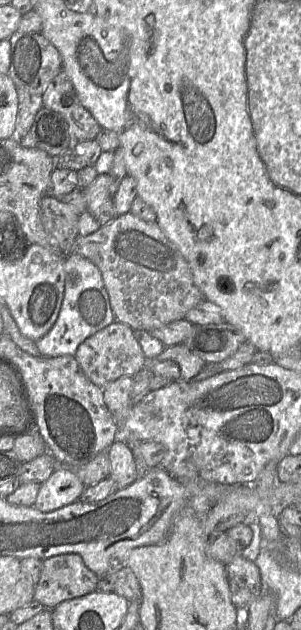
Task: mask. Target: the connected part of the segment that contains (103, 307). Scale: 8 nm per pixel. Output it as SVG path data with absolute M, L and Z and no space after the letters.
M72 253L64 263L64 296L52 328L35 341L42 357L75 356L78 346L88 337L115 321L109 295L100 270L89 259Z

